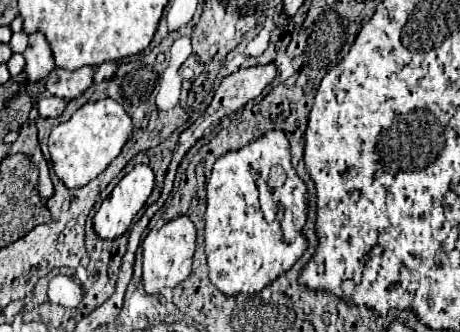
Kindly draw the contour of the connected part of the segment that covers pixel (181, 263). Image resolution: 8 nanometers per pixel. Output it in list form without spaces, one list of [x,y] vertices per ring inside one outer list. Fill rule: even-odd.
[[[187,215],[177,217],[159,229],[151,229],[143,241],[143,285],[149,295],[157,295],[163,287],[173,289],[191,271],[191,259],[195,251],[195,227]]]

